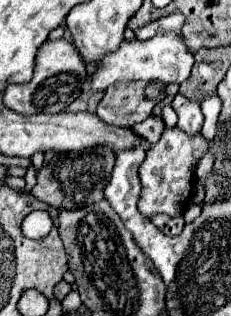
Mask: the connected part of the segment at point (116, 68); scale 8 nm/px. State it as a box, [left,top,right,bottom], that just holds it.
[90,31,194,91]

